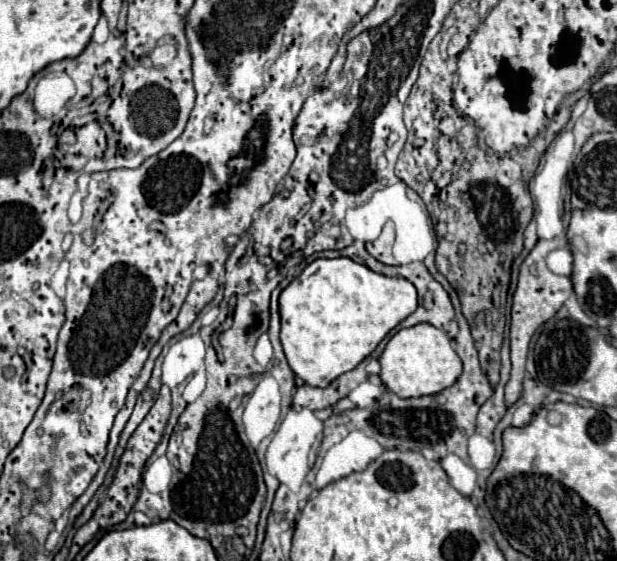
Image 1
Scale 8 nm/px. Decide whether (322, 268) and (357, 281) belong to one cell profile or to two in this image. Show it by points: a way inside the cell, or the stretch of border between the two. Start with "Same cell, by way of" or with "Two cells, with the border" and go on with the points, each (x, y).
Same cell, by way of (340, 277)

